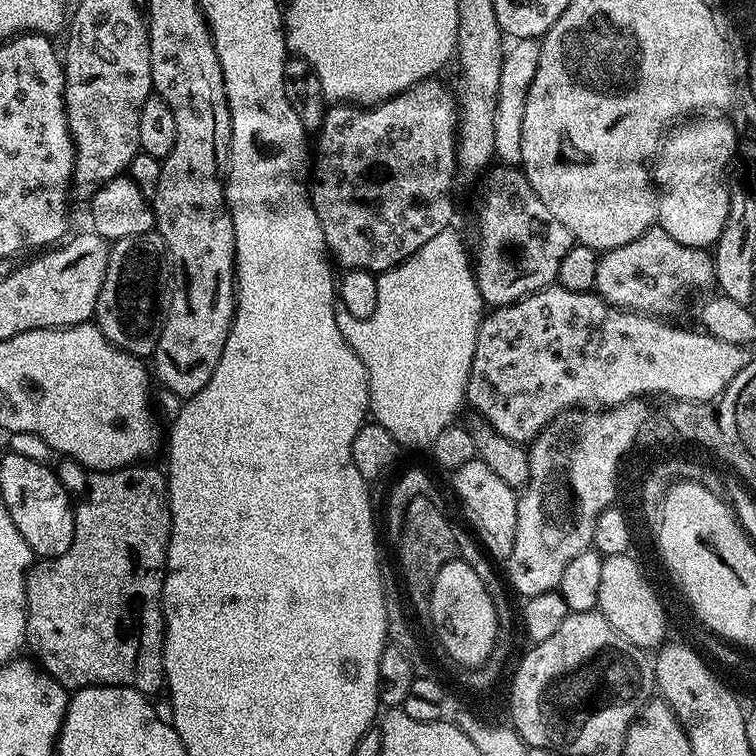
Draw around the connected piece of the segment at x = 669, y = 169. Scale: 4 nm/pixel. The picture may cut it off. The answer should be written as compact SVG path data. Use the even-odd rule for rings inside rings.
M692 118L687 122L681 122L671 129L665 135L659 153L654 161L654 191L656 193L656 214L658 217L658 227L666 230L666 234L670 234L670 238L674 238L674 242L682 242L682 246L694 246L705 250L711 249L717 238L722 234L722 226L726 226L726 214L730 210L730 198L728 197L729 185L724 184L724 180L720 175L728 168L728 163L732 160L732 155L735 157L738 152L736 143L736 131L732 125L731 119L712 120L716 118Z

